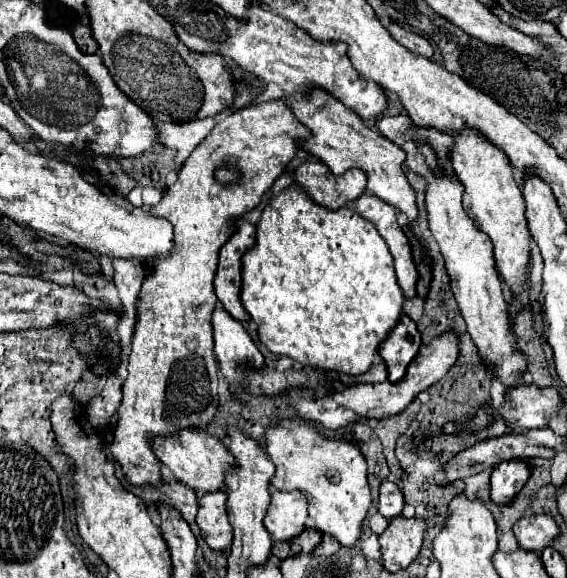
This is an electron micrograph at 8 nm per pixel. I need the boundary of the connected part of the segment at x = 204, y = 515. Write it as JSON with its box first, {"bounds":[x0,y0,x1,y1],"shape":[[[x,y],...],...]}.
{"bounds":[197,492,233,552],"shape":[[[207,492],[199,498],[199,512],[197,512],[197,526],[207,542],[207,546],[215,552],[221,552],[233,540],[233,530],[227,520],[225,510],[225,492]]]}

